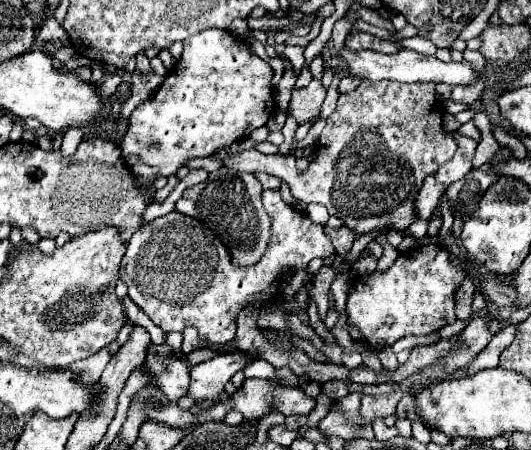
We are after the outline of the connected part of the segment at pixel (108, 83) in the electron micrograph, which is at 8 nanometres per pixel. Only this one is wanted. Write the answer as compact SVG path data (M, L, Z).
M107 75L100 86L100 94L103 97L110 97L115 94L117 88L122 83L122 78L119 75Z

